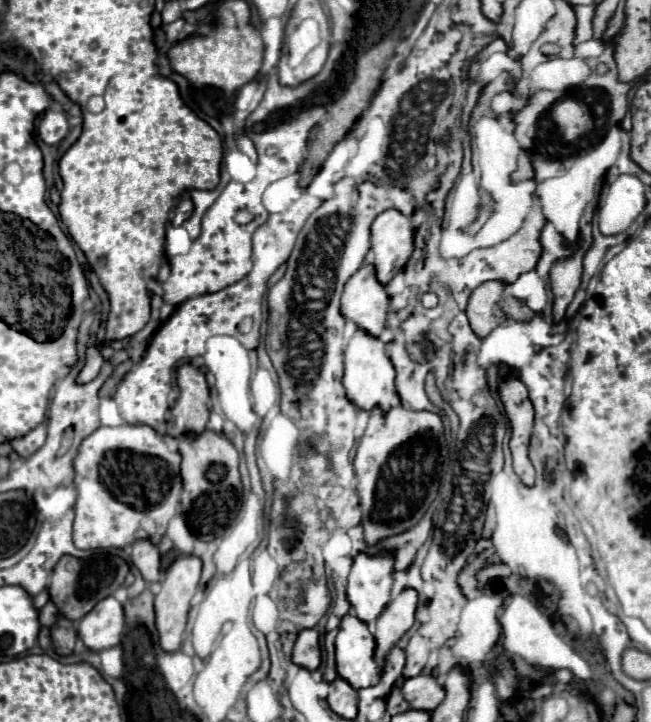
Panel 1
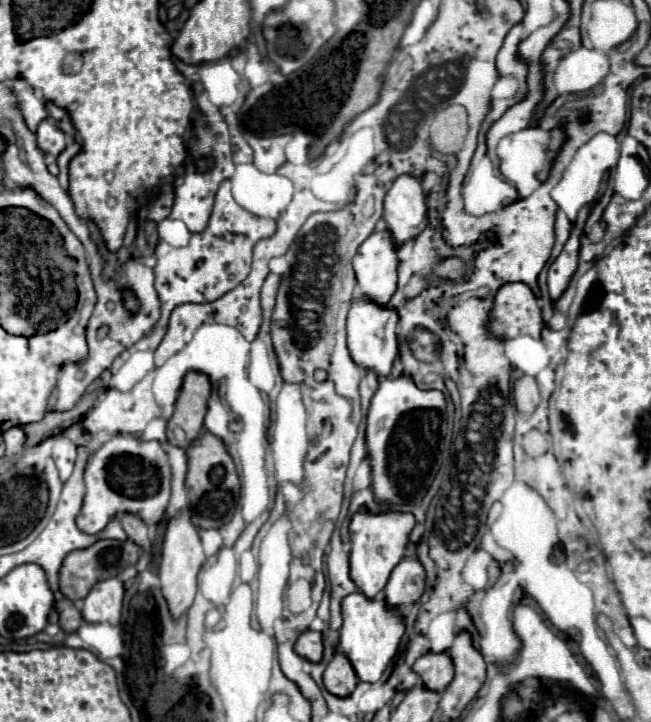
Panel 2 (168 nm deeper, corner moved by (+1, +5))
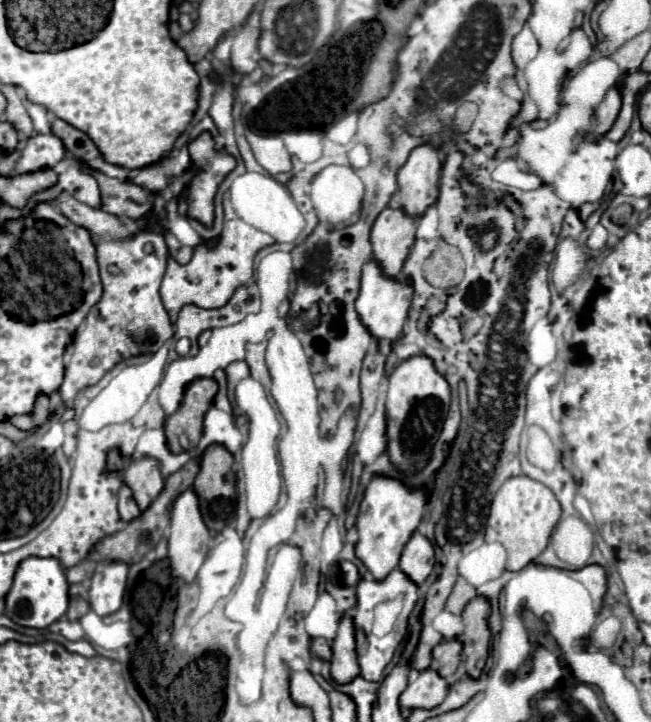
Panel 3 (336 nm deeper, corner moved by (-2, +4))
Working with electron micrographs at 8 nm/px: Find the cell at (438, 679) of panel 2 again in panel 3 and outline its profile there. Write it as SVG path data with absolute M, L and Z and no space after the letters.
M458 640L452 642L442 642L432 650L432 658L434 658L434 666L436 672L446 678L450 674L456 672L458 664L462 662L462 644Z

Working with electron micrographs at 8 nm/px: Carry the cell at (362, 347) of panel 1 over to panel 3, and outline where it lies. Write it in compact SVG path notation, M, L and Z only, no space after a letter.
M374 260L366 262L366 266L362 268L362 284L356 298L356 312L360 314L360 322L364 322L364 328L372 338L376 338L378 342L388 340L390 344L394 344L400 338L410 302L412 302L412 286L404 284L400 278L384 276Z

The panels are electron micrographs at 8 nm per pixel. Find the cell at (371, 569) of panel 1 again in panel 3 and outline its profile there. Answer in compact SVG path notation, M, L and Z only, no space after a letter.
M374 478L360 504L360 512L356 518L358 528L358 544L356 556L368 568L374 580L384 580L396 566L402 554L402 548L416 532L426 506L426 492L424 490L408 490L398 480L392 478Z

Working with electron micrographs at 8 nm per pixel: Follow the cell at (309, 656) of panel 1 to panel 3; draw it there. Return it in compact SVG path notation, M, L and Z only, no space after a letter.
M314 638L310 650L312 650L312 654L314 654L316 658L320 658L320 660L330 660L330 656L332 656L332 652L330 652L330 642L324 640L324 638Z

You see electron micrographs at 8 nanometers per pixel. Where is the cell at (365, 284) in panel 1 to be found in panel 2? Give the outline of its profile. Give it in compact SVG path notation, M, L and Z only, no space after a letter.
M387 229L371 233L353 259L361 295L387 305L397 289L397 247Z

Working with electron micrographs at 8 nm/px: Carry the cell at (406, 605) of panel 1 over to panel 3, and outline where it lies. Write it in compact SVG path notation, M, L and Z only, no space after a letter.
M418 532L412 534L412 538L408 540L408 544L404 546L402 558L398 568L414 582L414 584L422 584L428 574L432 572L434 566L434 548L432 544Z

